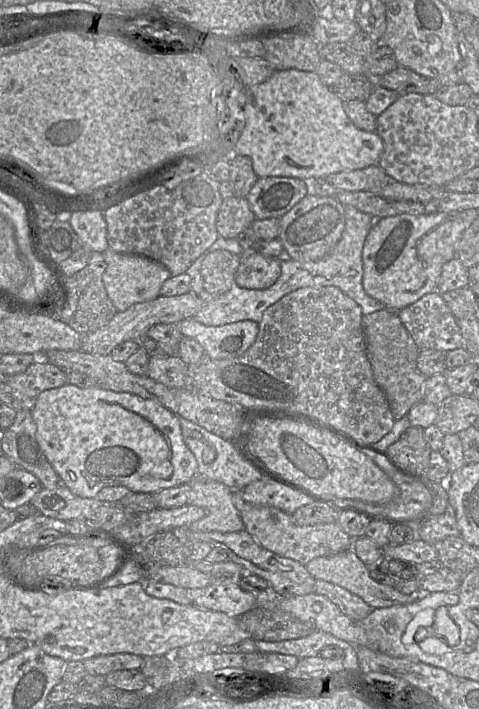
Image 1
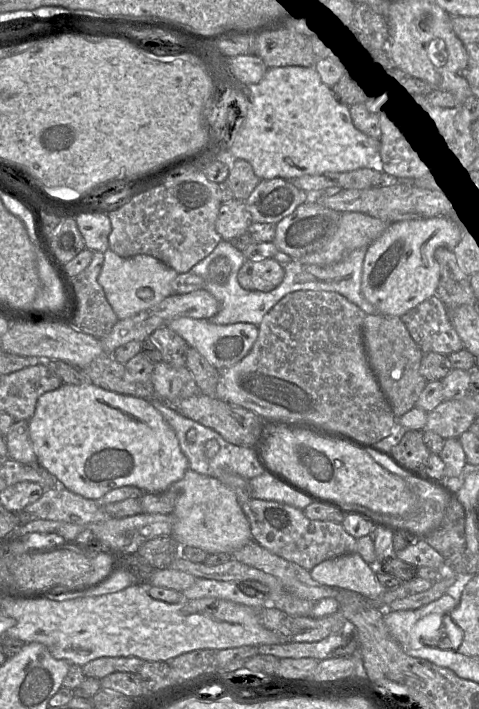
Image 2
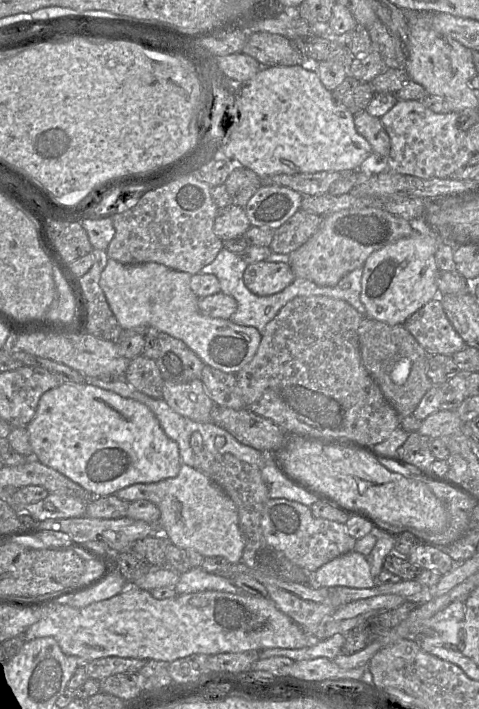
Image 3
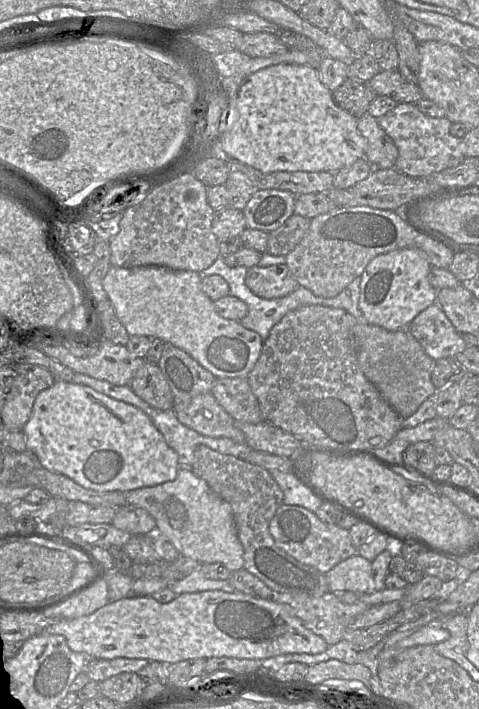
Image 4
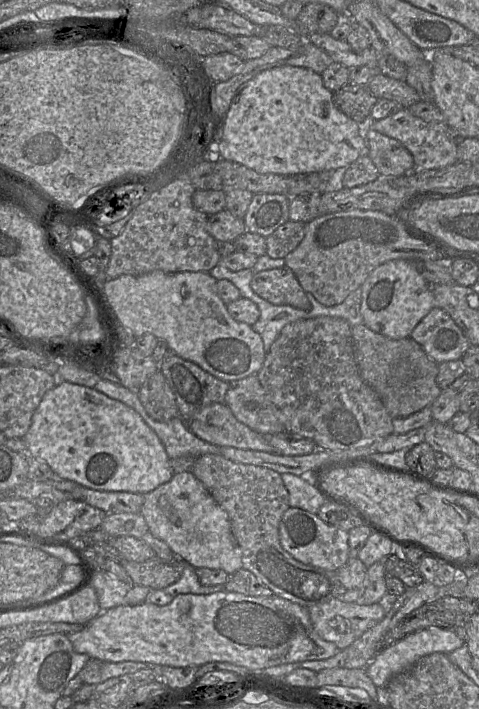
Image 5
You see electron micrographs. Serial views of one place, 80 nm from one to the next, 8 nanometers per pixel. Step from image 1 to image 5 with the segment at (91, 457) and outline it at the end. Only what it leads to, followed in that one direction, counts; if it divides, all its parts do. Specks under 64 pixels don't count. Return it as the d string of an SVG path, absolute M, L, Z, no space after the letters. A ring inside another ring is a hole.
M63 382L47 391L23 439L27 454L47 463L62 479L75 481L89 489L146 494L174 476L162 442L138 413L126 404L83 385Z

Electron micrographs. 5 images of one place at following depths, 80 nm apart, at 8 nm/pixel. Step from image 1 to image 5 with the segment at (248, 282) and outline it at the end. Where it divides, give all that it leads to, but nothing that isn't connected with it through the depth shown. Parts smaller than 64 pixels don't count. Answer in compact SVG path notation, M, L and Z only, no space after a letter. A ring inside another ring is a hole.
M286 265L281 268L254 273L252 290L274 305L288 305L308 311L311 304L293 271Z

